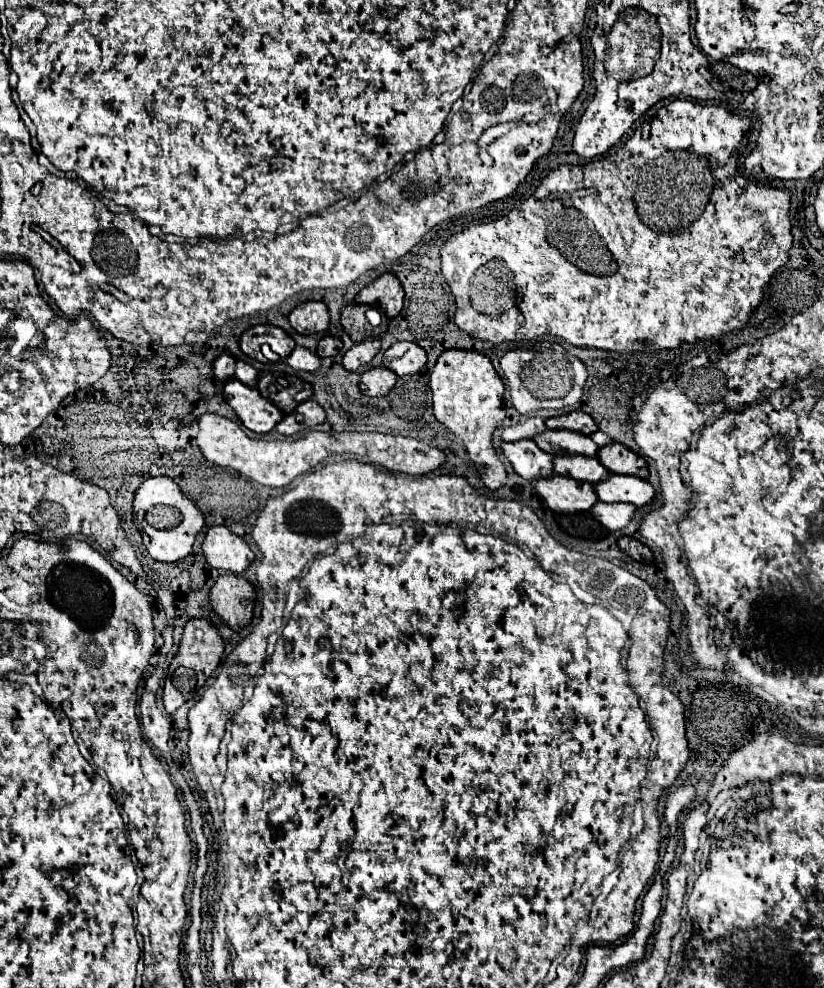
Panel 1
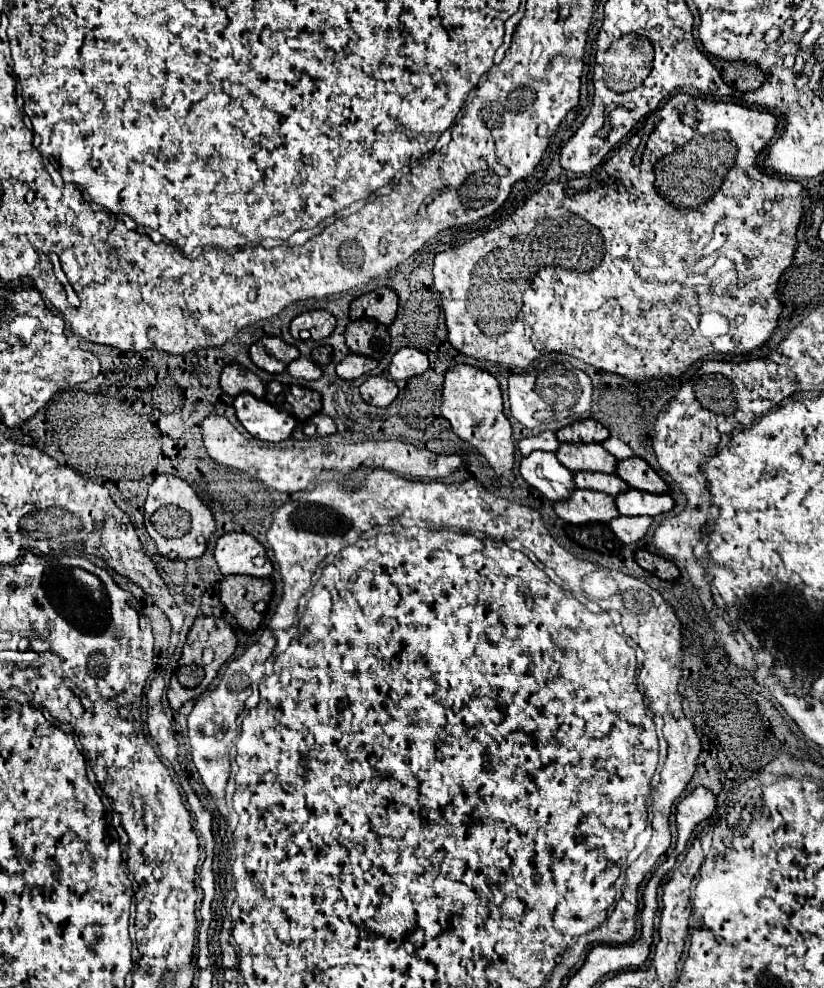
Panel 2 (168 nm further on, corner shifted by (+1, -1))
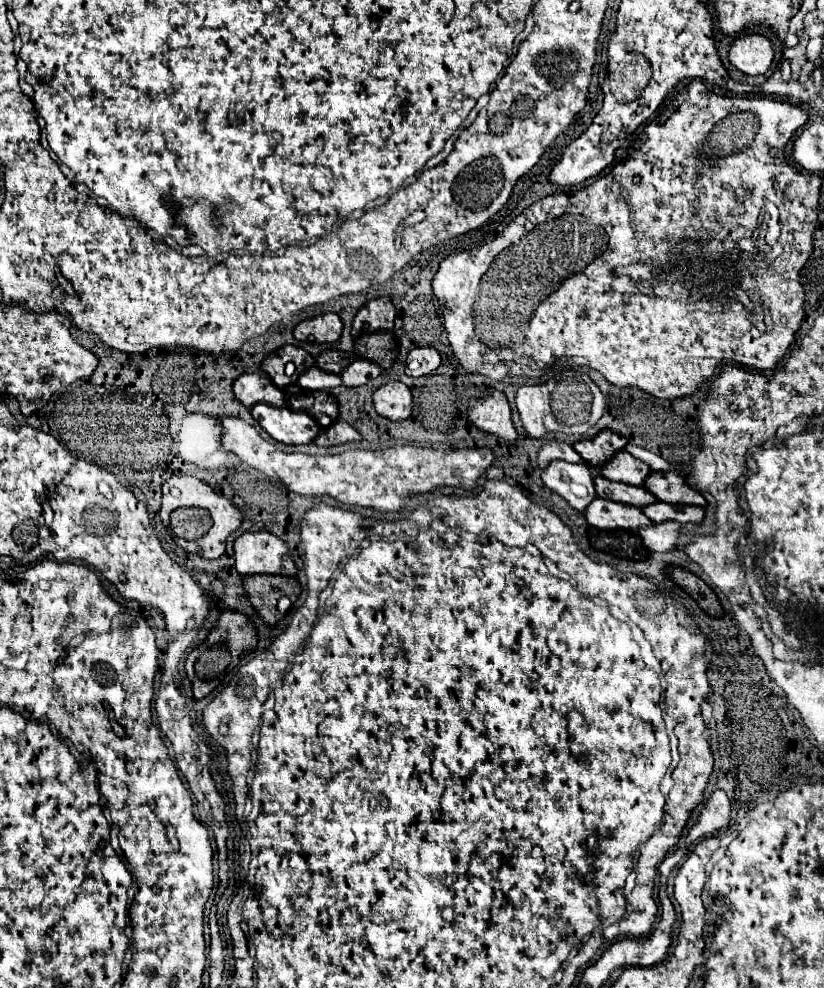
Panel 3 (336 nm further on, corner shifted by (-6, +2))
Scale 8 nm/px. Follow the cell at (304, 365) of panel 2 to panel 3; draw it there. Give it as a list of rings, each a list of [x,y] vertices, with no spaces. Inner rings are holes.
[[[311,366],[307,372],[299,374],[297,384],[307,390],[329,390],[341,384],[341,376],[331,376],[331,372],[323,372],[317,366]]]

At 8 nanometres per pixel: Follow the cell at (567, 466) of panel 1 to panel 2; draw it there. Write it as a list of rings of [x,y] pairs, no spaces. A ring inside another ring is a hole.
[[[574,473],[576,487],[578,489],[590,489],[590,491],[600,491],[606,495],[620,495],[628,491],[628,483],[624,483],[618,475],[596,475],[596,473]]]

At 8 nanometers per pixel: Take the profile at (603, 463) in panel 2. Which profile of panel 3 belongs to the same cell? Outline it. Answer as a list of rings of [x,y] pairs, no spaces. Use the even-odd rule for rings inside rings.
[[[615,452],[615,456],[607,464],[603,464],[603,468],[597,468],[599,476],[633,486],[643,486],[649,472],[651,468],[641,460],[633,458],[629,452]]]

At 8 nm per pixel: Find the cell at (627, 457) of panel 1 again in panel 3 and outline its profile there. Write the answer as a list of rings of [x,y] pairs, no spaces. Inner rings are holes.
[[[651,472],[647,484],[643,484],[657,500],[669,504],[697,504],[705,506],[705,498],[693,490],[677,472]]]

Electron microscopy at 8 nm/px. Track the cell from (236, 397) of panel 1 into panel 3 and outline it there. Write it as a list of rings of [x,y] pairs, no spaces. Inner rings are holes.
[[[259,402],[251,408],[251,416],[273,440],[283,444],[309,444],[321,430],[311,416],[287,406],[277,408]]]

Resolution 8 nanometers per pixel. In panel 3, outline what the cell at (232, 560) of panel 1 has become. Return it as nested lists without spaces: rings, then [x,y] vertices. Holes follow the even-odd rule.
[[[245,532],[233,542],[235,568],[243,576],[295,576],[295,564],[283,540],[271,532]]]

